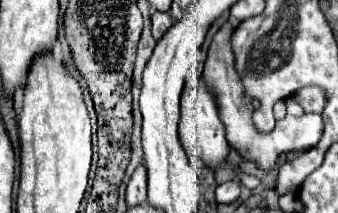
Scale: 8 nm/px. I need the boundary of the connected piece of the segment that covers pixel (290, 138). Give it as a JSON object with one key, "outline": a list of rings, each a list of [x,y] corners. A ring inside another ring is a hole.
{"outline":[[[226,20],[222,24],[222,28],[216,32],[216,36],[212,38],[212,44],[208,48],[208,58],[204,64],[204,72],[202,72],[202,80],[206,82],[208,90],[216,98],[220,120],[226,126],[228,144],[234,146],[244,160],[254,162],[260,170],[272,170],[282,152],[304,152],[320,140],[322,118],[318,114],[304,114],[300,117],[286,116],[284,120],[276,122],[272,132],[260,134],[252,120],[252,111],[259,107],[259,102],[244,100],[244,86],[240,80],[240,74],[234,68],[234,52],[232,52],[232,44],[230,44],[232,32],[234,32],[234,26],[230,20]]]}

